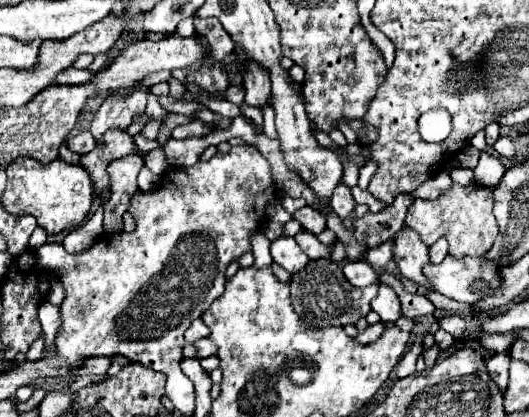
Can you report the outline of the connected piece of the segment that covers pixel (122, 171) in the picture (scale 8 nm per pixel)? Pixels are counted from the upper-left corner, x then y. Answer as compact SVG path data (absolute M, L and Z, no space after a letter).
M128 154L108 164L112 198L108 206L104 206L104 230L106 232L122 230L122 214L128 210L130 200L134 192L138 190L136 176L142 166L144 166L144 158L138 154Z

